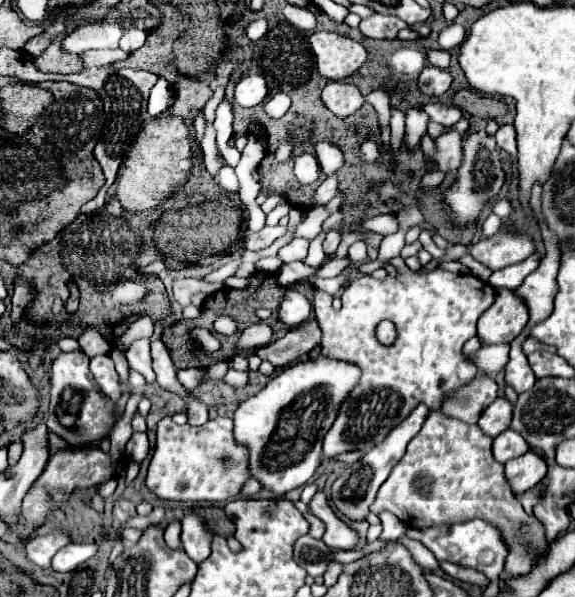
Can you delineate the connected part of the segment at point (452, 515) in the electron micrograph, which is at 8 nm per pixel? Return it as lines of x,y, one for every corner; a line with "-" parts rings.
429,412
421,432
409,442
405,456
379,488
371,512
379,514
389,510
405,526
413,528
451,526
483,518
505,534
509,544
505,570
513,576
529,572
531,564
547,552
543,526
537,518
529,518
525,514
521,502
511,492
503,476
503,464
499,464
491,454
491,442
493,440
475,424
463,424
455,418
443,416
441,412

